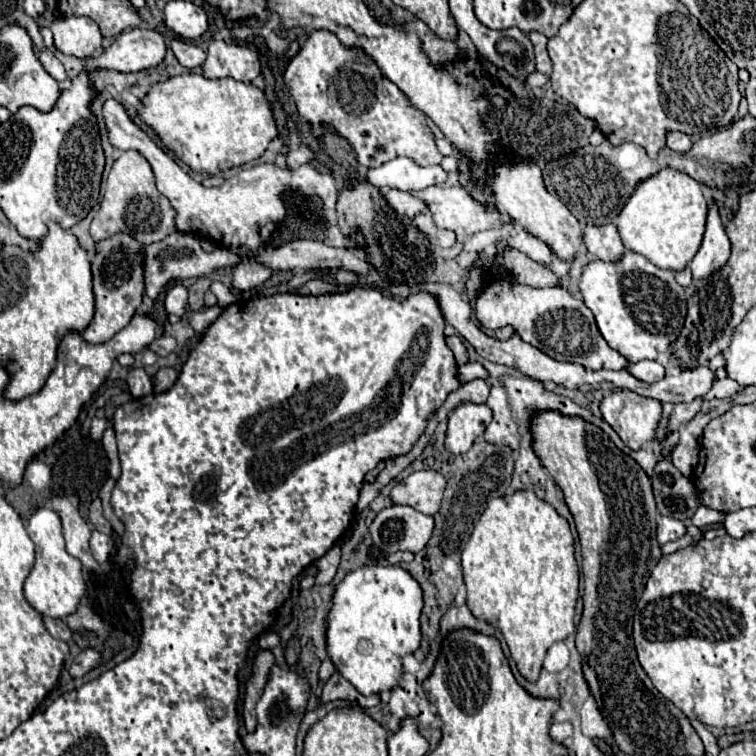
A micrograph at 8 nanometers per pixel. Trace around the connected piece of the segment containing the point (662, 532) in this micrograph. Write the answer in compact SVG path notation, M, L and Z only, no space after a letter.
M659 517L657 523L657 539L661 545L665 545L667 541L675 541L679 537L685 535L685 523L673 517Z

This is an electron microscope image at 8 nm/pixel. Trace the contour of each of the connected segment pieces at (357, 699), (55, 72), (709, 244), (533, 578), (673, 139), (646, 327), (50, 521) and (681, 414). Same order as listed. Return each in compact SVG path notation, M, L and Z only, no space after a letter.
M339 671L333 673L333 677L327 681L327 685L323 687L323 695L321 695L321 701L327 703L327 701L335 701L335 699L345 699L345 701L351 701L351 703L357 703L361 705L363 709L369 709L369 707L375 707L381 703L379 695L361 695Z
M41 51L39 61L43 63L45 71L47 71L51 77L55 77L57 81L65 81L65 79L67 79L67 73L65 73L63 63L61 63L61 61L51 53L51 51Z
M711 201L709 205L709 213L707 213L707 229L703 235L703 243L697 251L697 255L693 257L693 261L689 263L691 271L693 271L693 287L701 287L703 281L717 269L721 269L727 259L729 259L729 237L725 233L725 227L721 223L719 217L719 207L715 201Z
M517 491L509 497L491 499L463 549L461 567L467 587L467 607L477 619L489 621L503 633L519 673L527 681L535 683L539 679L547 649L555 641L563 641L575 633L573 617L579 595L579 569L573 557L573 535L567 521L531 491Z
M669 131L669 135L667 135L665 143L667 143L667 147L669 147L669 149L679 151L679 153L683 153L683 151L689 151L689 149L691 149L691 137L689 137L689 135L685 135L685 133L679 133L679 131Z
M627 249L619 261L605 263L605 261L591 261L583 267L581 283L579 283L583 303L593 311L597 329L601 331L603 339L611 349L621 353L629 363L637 363L643 359L657 359L659 353L667 351L669 345L677 339L679 331L683 329L683 321L687 315L685 307L685 289L675 281L673 271L659 269L643 255Z
M49 505L39 507L29 517L27 533L35 543L35 565L25 579L25 599L33 609L37 609L41 615L47 615L47 617L63 619L75 613L85 593L85 581L81 575L81 561L65 551L61 517Z
M695 399L695 401L689 403L689 405L685 405L685 403L675 405L673 415L669 417L669 421L671 421L671 423L669 423L669 433L675 433L681 425L687 425L687 423L697 415L699 407L701 407L701 399Z

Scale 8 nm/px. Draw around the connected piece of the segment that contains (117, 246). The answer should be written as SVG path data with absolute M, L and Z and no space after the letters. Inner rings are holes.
M123 231L111 235L109 239L99 241L97 251L91 259L91 273L93 273L93 293L95 293L95 315L89 327L83 331L83 337L89 343L105 343L131 321L145 295L143 245Z

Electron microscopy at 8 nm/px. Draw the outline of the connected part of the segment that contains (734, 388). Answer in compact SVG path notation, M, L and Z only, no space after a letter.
M721 379L721 381L717 381L713 387L711 387L711 391L707 393L707 395L703 395L703 399L725 399L725 397L731 397L731 395L735 395L735 393L739 393L741 391L741 385L737 383L737 381L733 381L733 379Z

